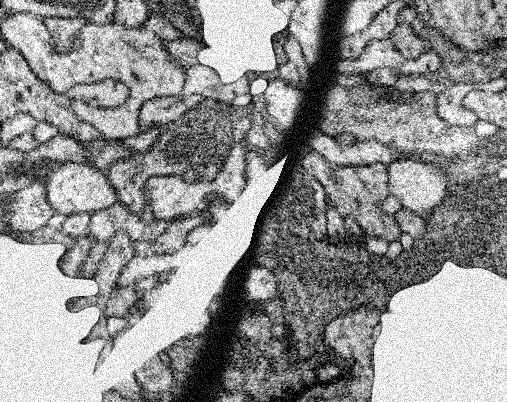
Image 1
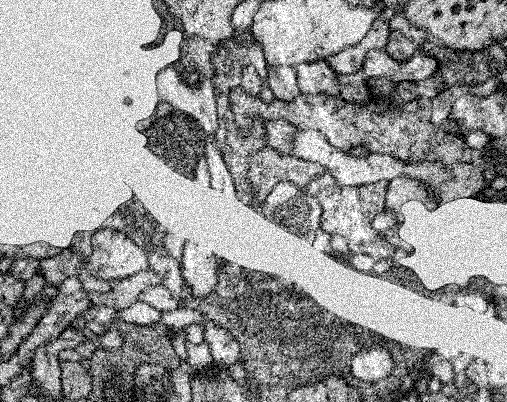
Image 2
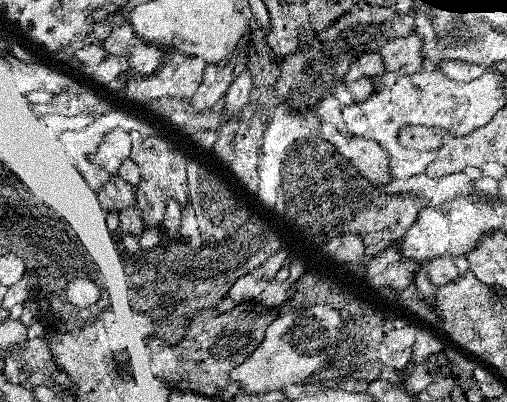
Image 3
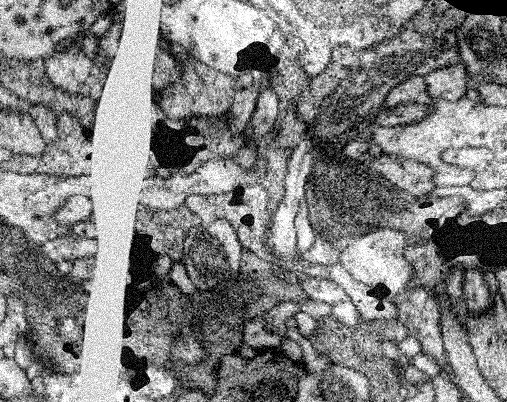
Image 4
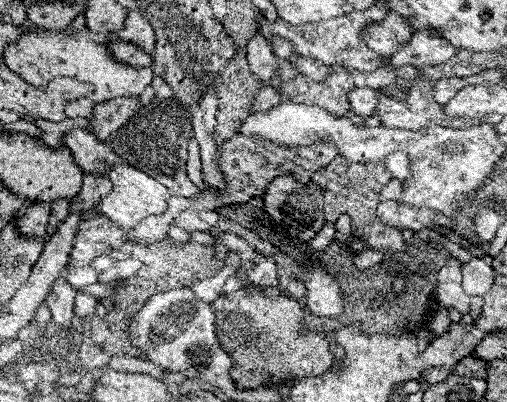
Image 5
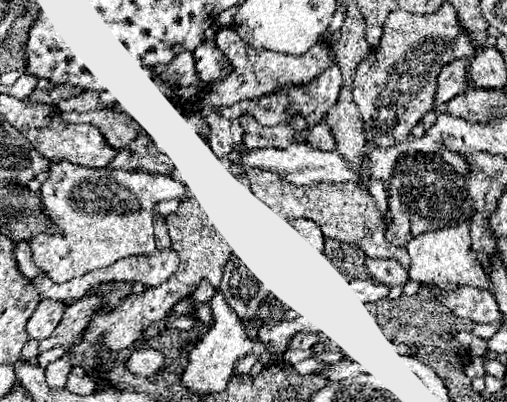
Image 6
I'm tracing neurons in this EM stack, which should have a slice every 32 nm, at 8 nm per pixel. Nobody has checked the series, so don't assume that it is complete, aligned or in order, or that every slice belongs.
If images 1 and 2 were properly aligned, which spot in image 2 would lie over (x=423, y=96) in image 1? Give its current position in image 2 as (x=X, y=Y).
(x=419, y=103)

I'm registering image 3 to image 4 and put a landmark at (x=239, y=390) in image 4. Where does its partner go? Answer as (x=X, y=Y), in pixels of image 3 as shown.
(x=203, y=338)

